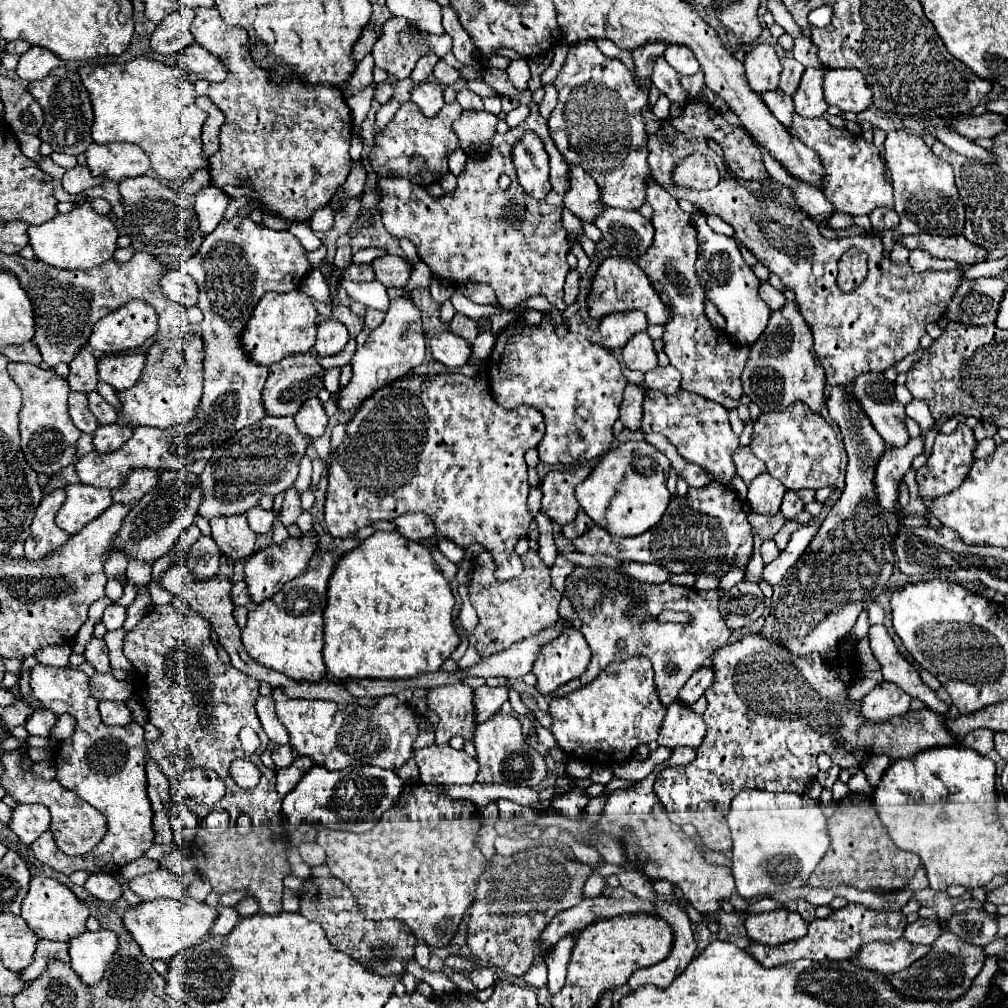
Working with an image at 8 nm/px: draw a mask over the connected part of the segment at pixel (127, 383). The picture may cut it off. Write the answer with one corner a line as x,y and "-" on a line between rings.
131,353
117,357
101,357
97,367
101,381
115,387
115,391
125,391
139,381
139,375
145,367
145,355

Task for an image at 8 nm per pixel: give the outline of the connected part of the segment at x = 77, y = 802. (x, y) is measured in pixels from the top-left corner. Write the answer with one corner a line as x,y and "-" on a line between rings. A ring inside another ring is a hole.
27,747
15,749
15,751
5,751
1,749
1,763
5,767
5,773
1,777
1,787
11,795
17,803
41,803
51,811
53,817
53,837
57,841
57,847
67,853
67,855
85,855
89,853
97,841
105,835
107,831
107,821
105,817
91,807
87,801
83,801
77,793
65,789
57,781
45,781
37,775
33,775
33,769
23,769
23,757
27,755

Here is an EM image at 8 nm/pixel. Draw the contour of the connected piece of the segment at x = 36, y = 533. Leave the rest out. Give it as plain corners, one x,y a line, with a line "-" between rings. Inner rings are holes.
55,489
53,493
43,495
43,501
37,507
35,519
31,523
31,535
25,541
27,559
35,561
37,557
51,553
51,549
59,549
59,545
63,545
63,541
67,541
69,533
65,533
63,529
59,529
55,525
55,515
63,503
65,503
63,489

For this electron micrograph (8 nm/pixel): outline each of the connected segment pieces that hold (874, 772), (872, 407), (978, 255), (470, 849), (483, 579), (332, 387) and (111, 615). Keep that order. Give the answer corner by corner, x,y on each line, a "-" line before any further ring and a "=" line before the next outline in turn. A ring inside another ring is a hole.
873,755
867,757
867,761
863,763
863,773
867,775
869,785
875,789
883,777
883,773
887,771
887,767
892,763
891,759
886,755
=
873,371
859,375
853,383
853,393
887,445
907,445
909,433
905,429
905,407
895,399
895,385
887,383
883,373
=
915,233
915,235
903,235
897,241
901,245
905,245
909,251
923,249
923,251
931,253
937,259
953,259
959,265
985,261
985,253
987,253
987,251
979,249
977,245
971,245
963,235
957,235
957,237
939,237
939,235
=
407,783
397,805
391,809
391,819
381,819
365,833
321,829
317,843
327,853
327,867
351,889
365,917
399,919
417,939
439,949
447,947
455,937
463,915
475,899
477,881
487,869
487,859
475,845
475,837
481,829
481,819
477,815
479,811
471,801
453,799
445,795
439,785
=
483,551
479,557
475,557
475,569
469,583
469,601
479,617
479,623
473,629
473,637
477,639
475,647
481,657
501,653
509,645
551,627
559,619
559,605
563,595
551,585
551,569
543,565
537,551
527,551
521,555
521,559
525,563
525,573
519,575
519,581
499,585
499,581
493,577
495,563
491,561
491,555
=
333,367
333,369
327,369
325,371
325,389
335,393
339,391
339,375
341,375
341,367
=
115,603
109,605
109,607
105,609
101,621
103,621
103,625
105,625
109,631
113,631
113,629
121,629
123,623
125,623
125,607
115,605

